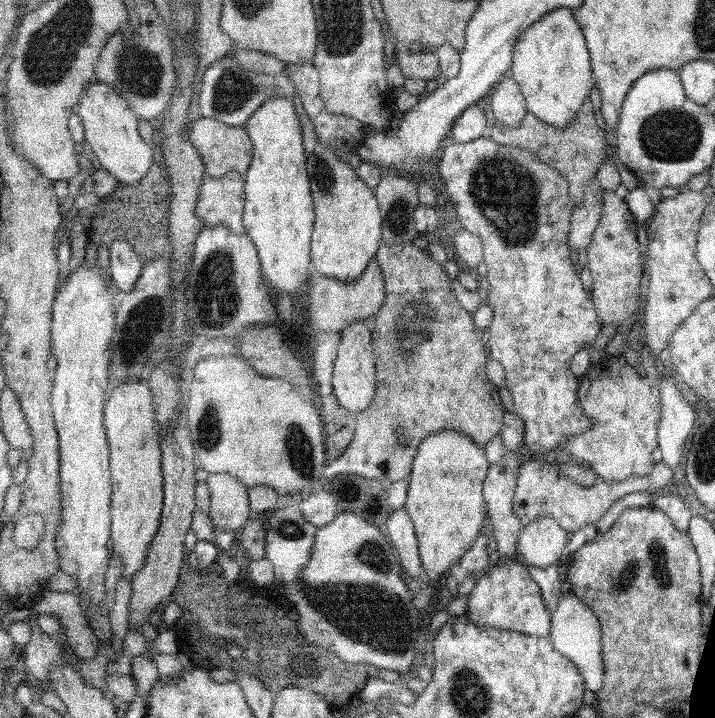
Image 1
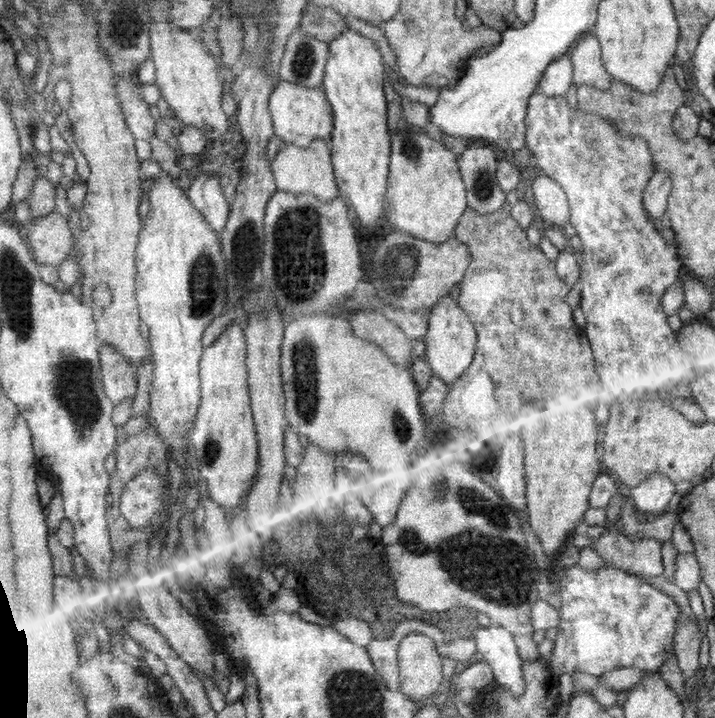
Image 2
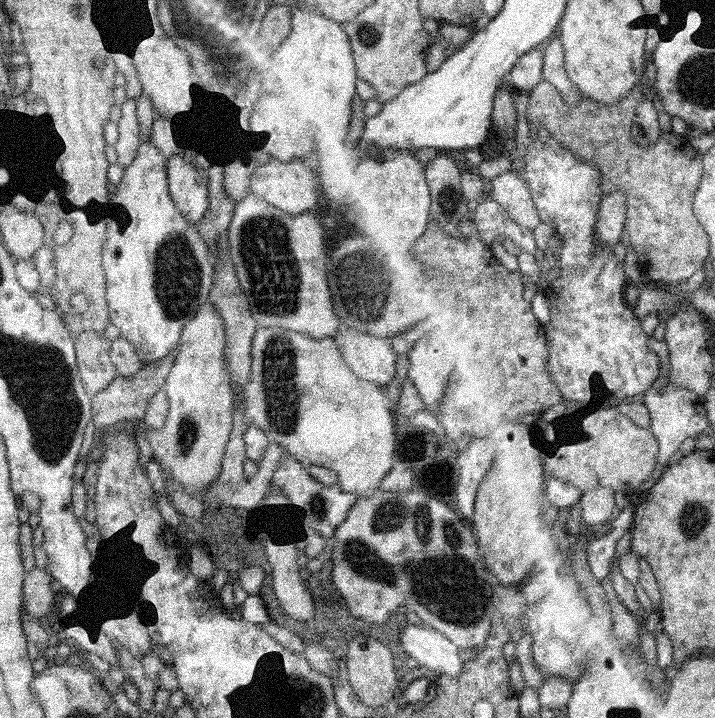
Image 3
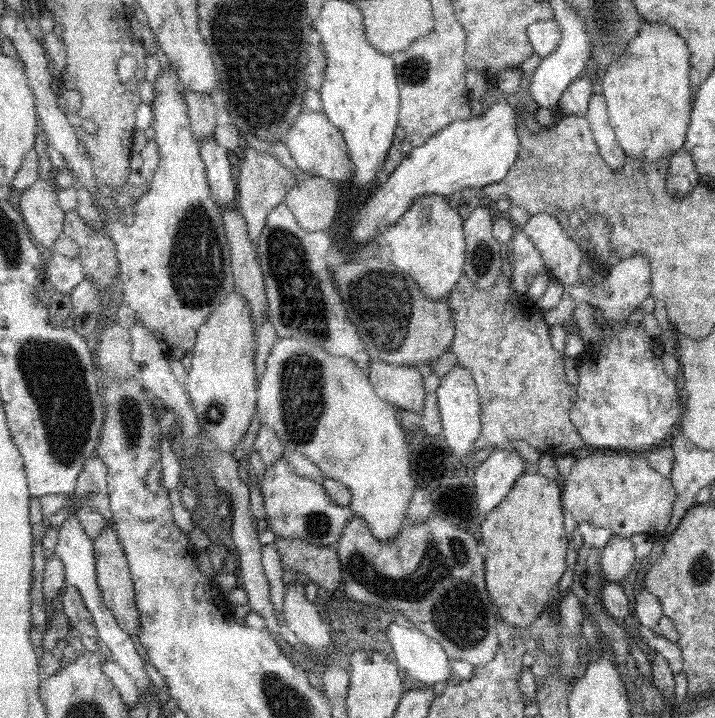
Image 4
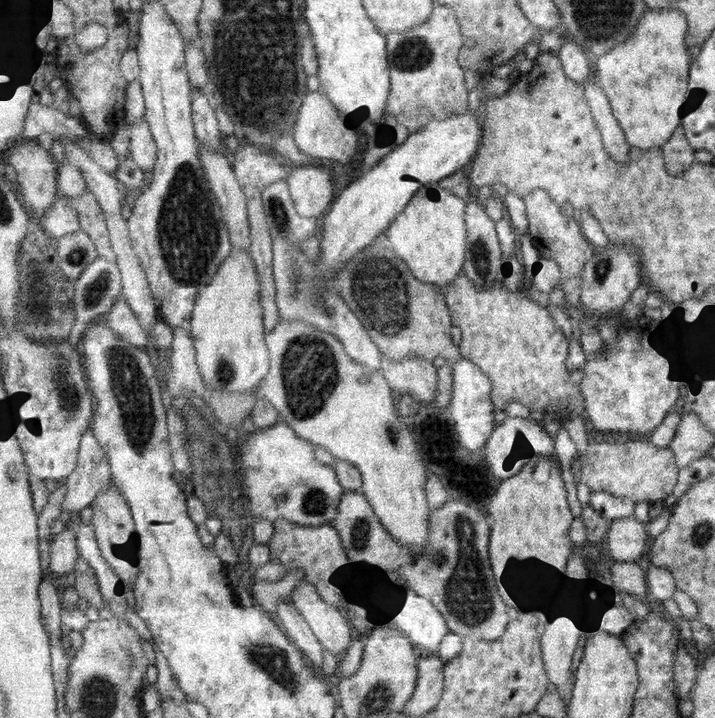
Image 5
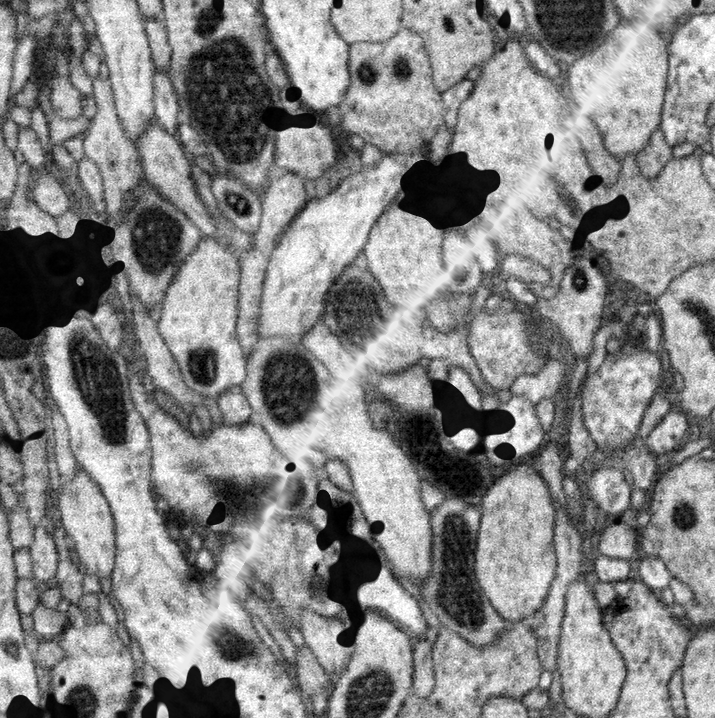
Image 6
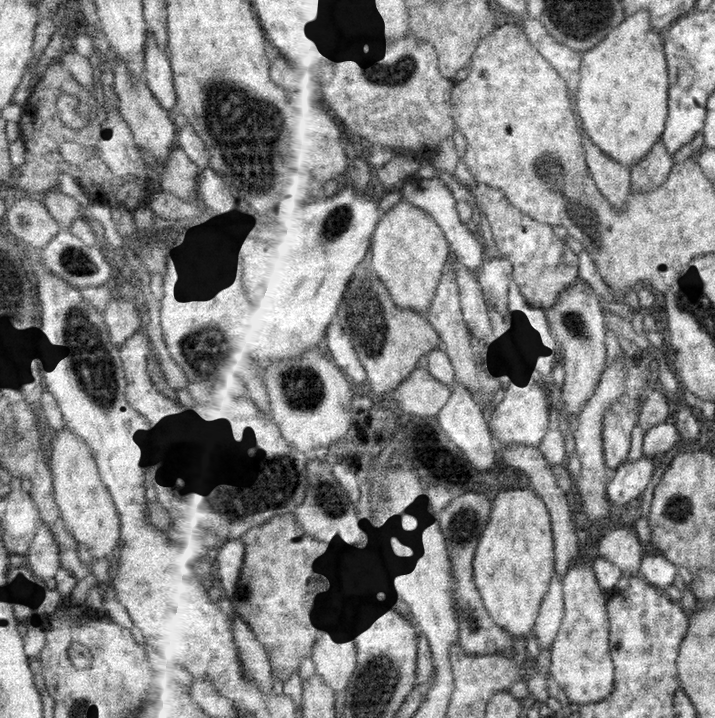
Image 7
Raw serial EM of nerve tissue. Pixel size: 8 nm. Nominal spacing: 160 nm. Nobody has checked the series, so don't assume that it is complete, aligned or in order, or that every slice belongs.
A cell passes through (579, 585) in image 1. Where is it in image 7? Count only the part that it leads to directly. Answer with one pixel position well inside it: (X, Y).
(692, 514)

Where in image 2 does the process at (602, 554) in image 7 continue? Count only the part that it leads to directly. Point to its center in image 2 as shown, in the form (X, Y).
(649, 498)

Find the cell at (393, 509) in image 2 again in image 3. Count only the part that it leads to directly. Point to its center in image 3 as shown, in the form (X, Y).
(324, 508)

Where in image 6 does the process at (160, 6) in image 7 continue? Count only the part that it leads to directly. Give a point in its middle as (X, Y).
(159, 43)

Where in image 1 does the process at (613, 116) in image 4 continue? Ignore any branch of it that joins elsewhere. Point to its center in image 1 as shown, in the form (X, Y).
(551, 63)

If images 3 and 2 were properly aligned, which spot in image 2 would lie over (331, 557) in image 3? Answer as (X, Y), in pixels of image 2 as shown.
(379, 543)

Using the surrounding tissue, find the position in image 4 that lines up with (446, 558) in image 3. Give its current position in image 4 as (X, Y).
(454, 578)

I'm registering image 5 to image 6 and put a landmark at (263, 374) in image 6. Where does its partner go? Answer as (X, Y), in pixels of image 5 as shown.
(289, 366)

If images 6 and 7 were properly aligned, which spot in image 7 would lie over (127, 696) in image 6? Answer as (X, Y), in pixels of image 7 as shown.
(129, 698)

